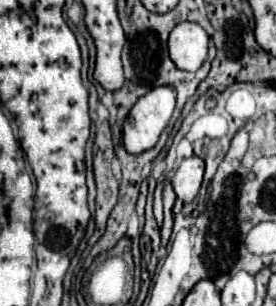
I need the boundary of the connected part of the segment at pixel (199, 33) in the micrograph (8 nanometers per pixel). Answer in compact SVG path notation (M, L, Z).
M180 22L170 32L168 50L172 62L180 70L196 72L208 54L208 34L196 22Z

